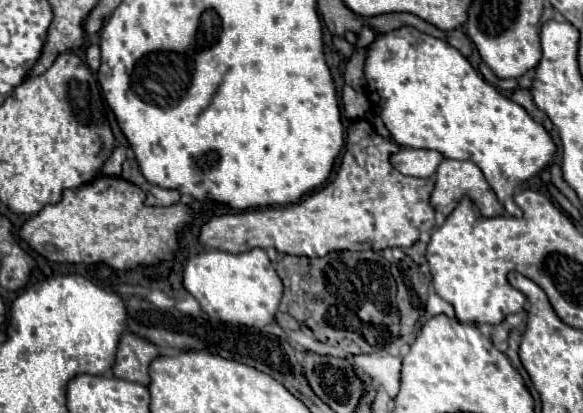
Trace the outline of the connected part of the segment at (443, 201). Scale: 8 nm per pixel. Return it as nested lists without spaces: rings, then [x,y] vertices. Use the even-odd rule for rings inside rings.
[[[442,160],[436,170],[436,186],[430,196],[430,206],[436,212],[442,212],[444,216],[450,216],[450,212],[456,208],[456,204],[462,200],[462,196],[468,196],[482,212],[482,216],[498,216],[504,214],[504,206],[498,202],[494,190],[488,186],[482,170],[470,162],[470,160]]]

